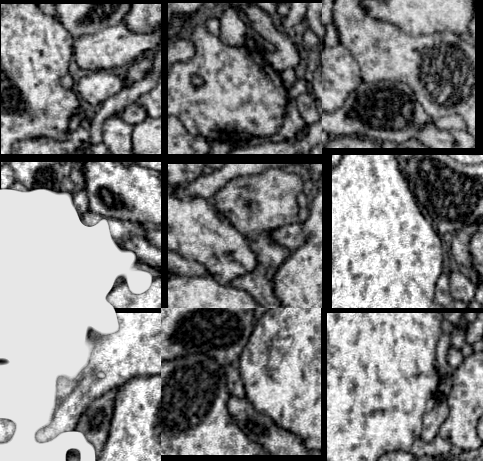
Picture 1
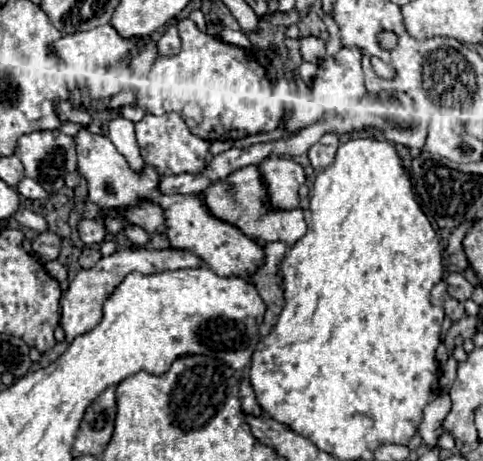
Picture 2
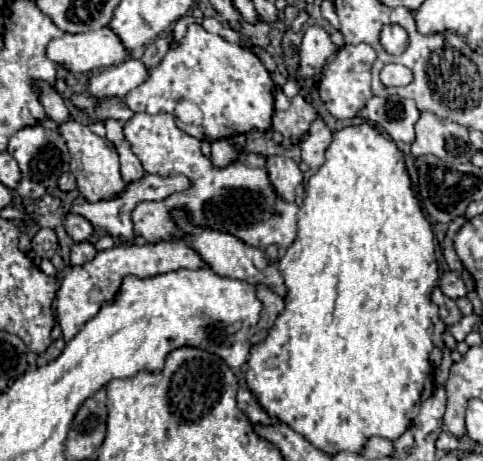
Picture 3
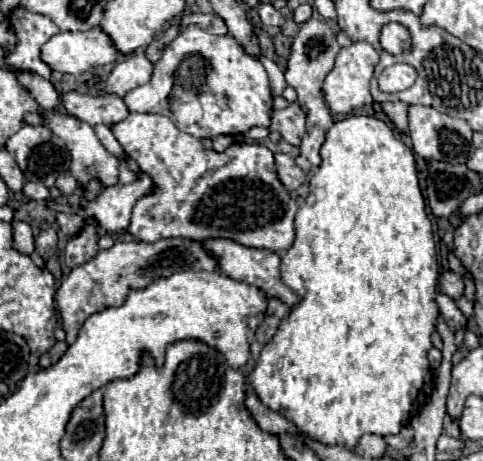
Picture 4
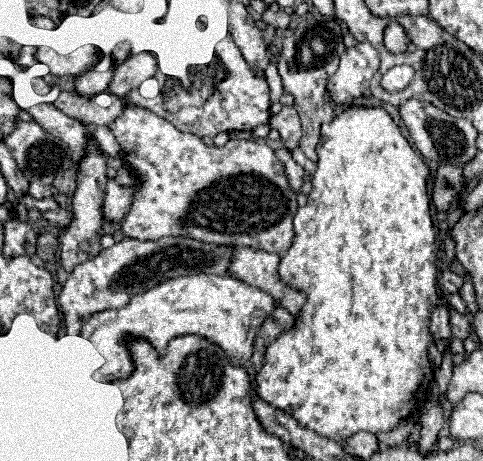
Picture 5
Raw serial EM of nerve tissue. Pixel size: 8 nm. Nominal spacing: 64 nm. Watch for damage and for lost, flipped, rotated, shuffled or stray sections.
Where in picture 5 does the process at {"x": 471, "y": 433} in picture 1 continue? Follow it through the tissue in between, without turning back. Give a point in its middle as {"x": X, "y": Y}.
{"x": 479, "y": 374}

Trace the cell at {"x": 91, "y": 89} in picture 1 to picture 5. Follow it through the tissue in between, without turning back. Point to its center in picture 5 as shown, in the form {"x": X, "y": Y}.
{"x": 138, "y": 70}

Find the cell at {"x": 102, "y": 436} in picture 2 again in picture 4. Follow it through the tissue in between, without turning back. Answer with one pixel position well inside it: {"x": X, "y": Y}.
{"x": 80, "y": 447}

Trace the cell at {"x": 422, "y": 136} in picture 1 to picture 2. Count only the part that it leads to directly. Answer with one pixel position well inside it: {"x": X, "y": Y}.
{"x": 451, "y": 142}

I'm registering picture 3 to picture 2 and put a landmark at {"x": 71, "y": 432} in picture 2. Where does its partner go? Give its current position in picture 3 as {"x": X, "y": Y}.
{"x": 65, "y": 431}

